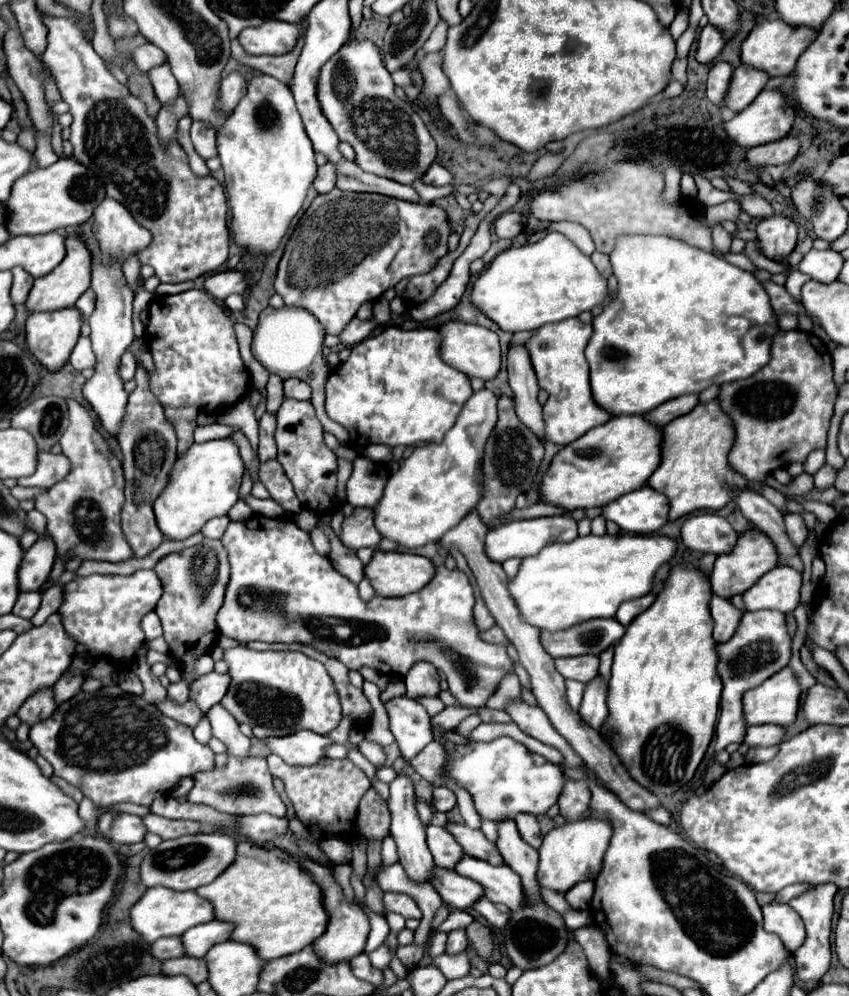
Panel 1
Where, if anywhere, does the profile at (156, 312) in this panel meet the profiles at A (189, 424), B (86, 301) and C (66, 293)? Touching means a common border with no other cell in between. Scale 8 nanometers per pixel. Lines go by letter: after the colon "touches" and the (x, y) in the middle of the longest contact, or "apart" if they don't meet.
A: touches (182, 406)
B: apart
C: apart

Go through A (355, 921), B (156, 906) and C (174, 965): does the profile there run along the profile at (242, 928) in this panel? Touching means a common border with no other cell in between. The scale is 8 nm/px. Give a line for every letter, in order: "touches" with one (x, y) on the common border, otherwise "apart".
A: touches (320, 893)
B: touches (207, 900)
C: apart

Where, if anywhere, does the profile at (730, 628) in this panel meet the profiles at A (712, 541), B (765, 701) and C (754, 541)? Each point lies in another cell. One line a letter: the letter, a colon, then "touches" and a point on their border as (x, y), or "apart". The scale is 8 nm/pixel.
A: apart
B: apart
C: touches (721, 597)

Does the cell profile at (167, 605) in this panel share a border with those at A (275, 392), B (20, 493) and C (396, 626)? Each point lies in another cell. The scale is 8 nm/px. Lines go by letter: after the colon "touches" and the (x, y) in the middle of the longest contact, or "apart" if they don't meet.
A: apart
B: apart
C: touches (225, 587)

